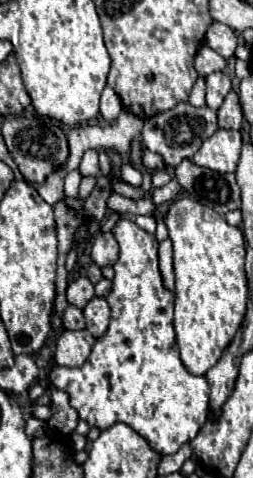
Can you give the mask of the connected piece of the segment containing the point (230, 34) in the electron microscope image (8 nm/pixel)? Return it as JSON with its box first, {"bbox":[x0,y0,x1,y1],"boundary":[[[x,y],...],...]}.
{"bbox":[205,22,237,58],"boundary":[[[213,22],[211,28],[205,34],[205,44],[211,46],[215,52],[219,52],[223,58],[231,58],[237,48],[237,36],[235,32],[221,22]]]}

